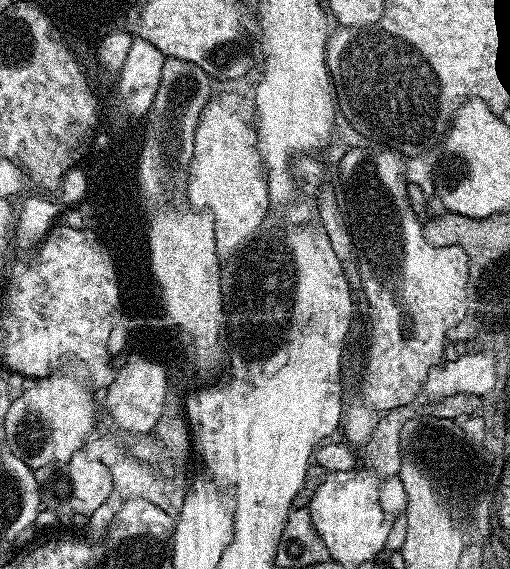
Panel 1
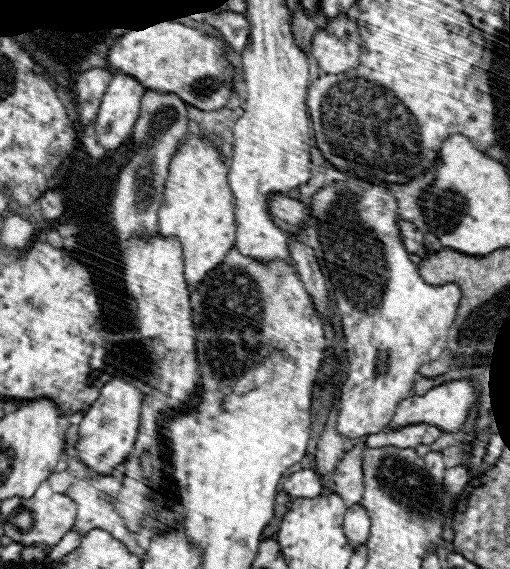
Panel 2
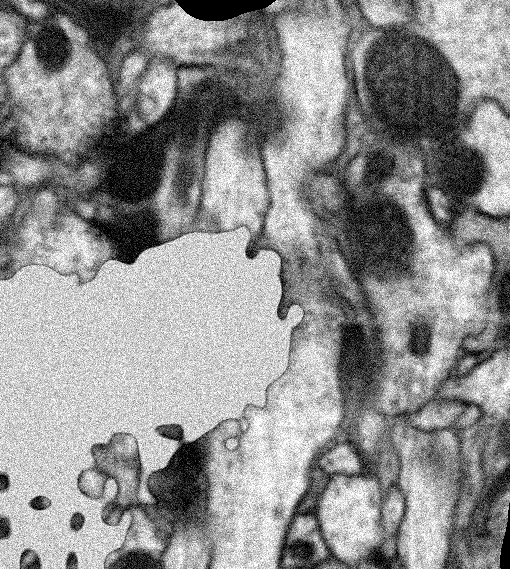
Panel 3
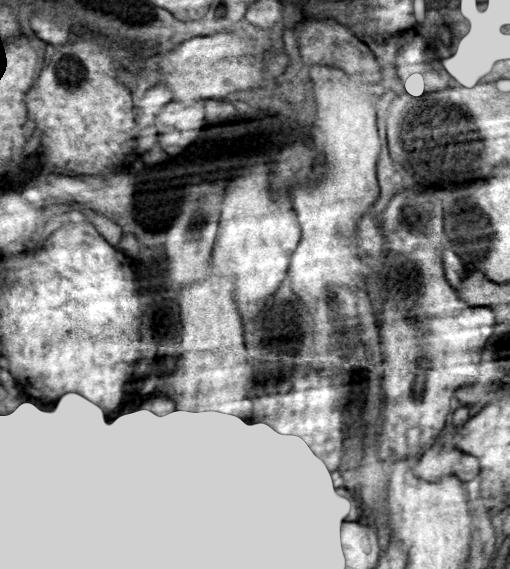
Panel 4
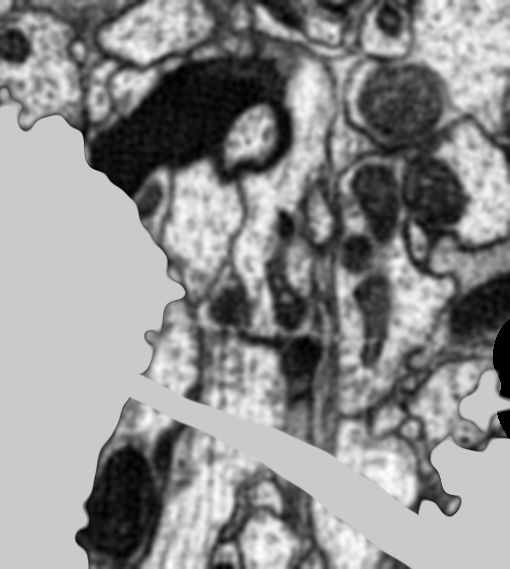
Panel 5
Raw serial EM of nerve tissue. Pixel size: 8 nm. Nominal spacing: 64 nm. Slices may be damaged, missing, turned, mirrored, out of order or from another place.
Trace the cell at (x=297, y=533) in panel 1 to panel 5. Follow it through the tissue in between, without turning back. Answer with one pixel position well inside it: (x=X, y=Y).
(x=225, y=568)

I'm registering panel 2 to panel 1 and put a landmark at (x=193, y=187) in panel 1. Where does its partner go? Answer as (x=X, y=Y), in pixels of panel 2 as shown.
(x=165, y=211)

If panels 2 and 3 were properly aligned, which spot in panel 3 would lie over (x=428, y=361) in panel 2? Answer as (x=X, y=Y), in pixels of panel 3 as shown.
(x=472, y=336)

